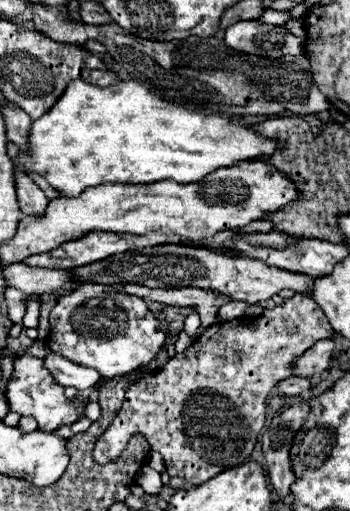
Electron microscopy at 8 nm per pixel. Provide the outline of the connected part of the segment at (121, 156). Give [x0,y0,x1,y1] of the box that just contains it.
[16,80,276,196]

